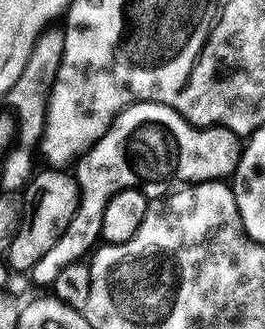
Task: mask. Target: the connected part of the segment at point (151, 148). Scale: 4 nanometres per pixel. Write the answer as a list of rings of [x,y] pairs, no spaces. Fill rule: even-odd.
[[[141,100],[124,108],[123,113],[116,116],[103,137],[86,154],[80,156],[74,165],[76,168],[73,168],[73,175],[75,181],[79,183],[79,205],[73,214],[73,222],[69,222],[69,226],[65,226],[65,234],[61,234],[61,238],[57,238],[57,242],[53,242],[51,249],[34,264],[30,270],[29,279],[35,284],[54,285],[57,274],[61,274],[61,270],[65,270],[65,266],[83,260],[100,243],[99,227],[101,218],[105,214],[105,206],[109,206],[109,202],[117,193],[126,188],[139,188],[143,186],[143,183],[159,184],[162,182],[167,168],[159,161],[159,156],[161,159],[167,160],[168,166],[175,171],[176,178],[183,180],[179,182],[192,185],[204,184],[207,180],[226,181],[234,173],[240,151],[240,137],[228,128],[218,126],[196,128],[181,114],[177,114],[177,110],[164,104]]]

